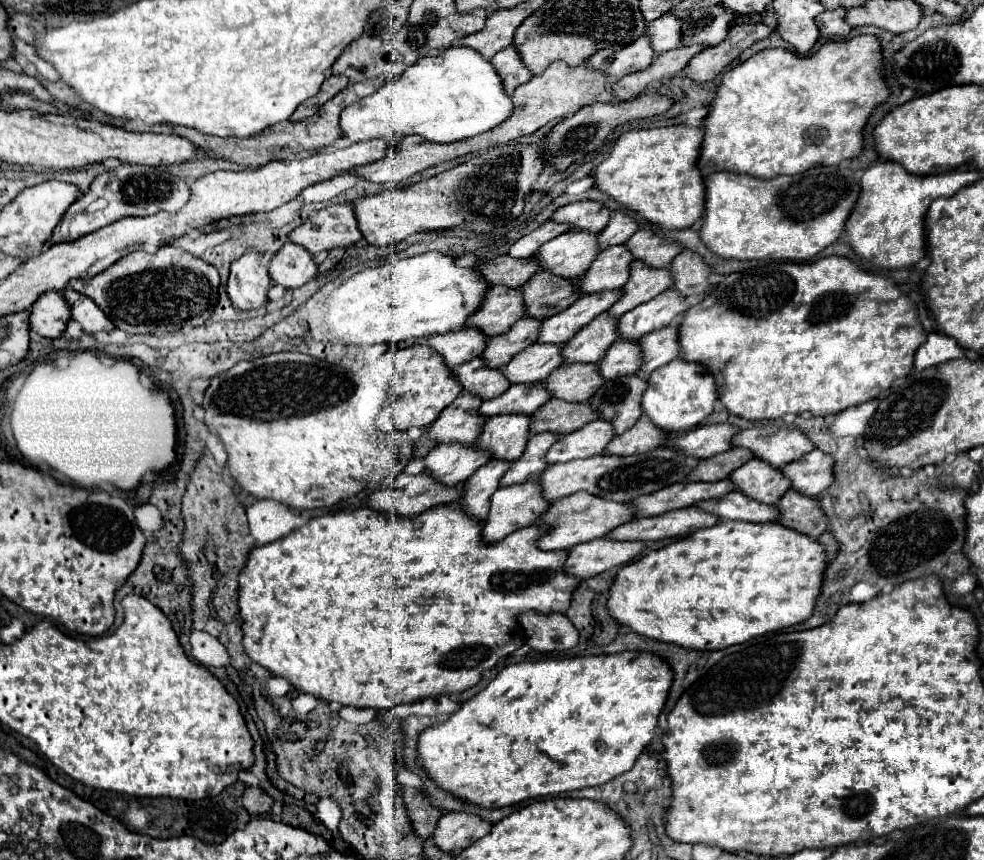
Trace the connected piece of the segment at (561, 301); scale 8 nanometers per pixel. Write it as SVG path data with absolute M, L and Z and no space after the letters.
M537 272L529 282L521 288L525 316L535 320L545 320L561 310L565 310L573 300L581 296L571 284L571 280L563 280L545 272Z

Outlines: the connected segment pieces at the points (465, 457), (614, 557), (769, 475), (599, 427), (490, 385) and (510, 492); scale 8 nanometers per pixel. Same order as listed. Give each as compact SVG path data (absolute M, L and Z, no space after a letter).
M439 444L425 458L425 472L441 486L457 486L465 482L477 468L489 462L489 454L473 446Z
M605 538L583 542L567 552L565 572L581 580L591 578L613 566L631 562L643 548L643 542L613 542Z
M757 458L731 472L729 480L733 482L735 490L763 504L777 504L779 498L791 488L791 482L777 468Z
M593 420L585 424L581 430L561 436L545 454L549 464L569 462L575 458L589 458L603 452L607 442L615 436L613 428L605 420Z
M481 358L469 360L453 370L455 380L463 386L463 392L479 396L481 400L491 400L501 396L511 384L505 380L501 370L489 370L483 366Z
M535 482L499 488L491 496L491 510L481 536L487 544L499 542L509 536L509 532L531 526L547 506L549 502L541 498L541 488Z

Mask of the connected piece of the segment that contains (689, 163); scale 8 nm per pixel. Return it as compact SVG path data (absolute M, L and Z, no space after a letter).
M691 126L625 132L615 142L609 158L593 170L595 188L659 230L691 228L705 210L703 176L697 170L701 140L703 130Z

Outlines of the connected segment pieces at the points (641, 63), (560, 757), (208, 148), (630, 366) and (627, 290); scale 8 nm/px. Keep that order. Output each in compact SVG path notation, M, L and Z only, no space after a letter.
M643 34L637 42L617 50L611 54L611 50L599 50L589 58L589 66L595 70L607 72L613 80L619 80L631 72L637 72L645 66L649 66L655 58L653 46L649 46L649 34Z
M623 652L623 654L609 654L609 656L583 656L583 658L561 658L561 660L539 660L539 662L519 662L519 664L509 664L505 666L491 682L487 688L477 692L473 698L461 704L459 710L455 710L445 722L435 722L429 728L425 728L419 734L417 740L417 758L423 766L423 770L437 782L441 790L447 794L487 808L487 810L497 810L503 806L513 806L525 800L537 800L545 796L559 796L563 792L571 790L581 790L581 788L591 788L591 786L601 786L619 774L627 772L633 768L637 756L643 752L643 748L651 742L653 730L657 726L657 716L665 704L669 686L673 680L671 668L653 654L647 652Z
M375 78L375 80L365 80L365 82L357 82L357 84L349 84L345 90L341 90L341 94L337 94L335 98L331 98L329 102L325 102L321 106L321 110L317 110L317 114L313 114L311 118L305 118L301 122L281 122L277 126L271 126L269 130L263 130L261 134L255 134L251 138L217 138L211 134L201 134L199 130L187 128L187 126L177 126L175 134L191 140L197 148L205 150L207 156L215 156L215 158L227 158L233 160L237 164L243 166L263 166L271 160L287 160L289 154L299 154L299 152L317 152L317 148L321 146L329 146L335 140L343 138L341 134L341 126L339 126L339 114L343 108L347 108L349 104L355 104L357 100L373 94L377 88L381 88L385 84L385 80Z
M617 340L595 366L605 380L615 380L627 374L635 374L639 364L641 364L641 350L637 348L637 342Z
M633 262L631 270L629 270L629 280L621 288L621 298L609 308L609 314L617 318L617 316L633 310L641 302L647 302L653 296L661 294L669 286L671 286L669 270L663 270L663 268L651 270L641 262Z

